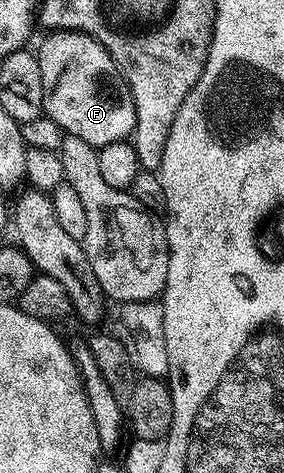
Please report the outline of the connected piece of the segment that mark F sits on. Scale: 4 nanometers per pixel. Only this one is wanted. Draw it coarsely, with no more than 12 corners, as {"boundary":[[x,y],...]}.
{"boundary":[[57,30],[36,49],[44,115],[100,150],[135,102],[105,48]]}

